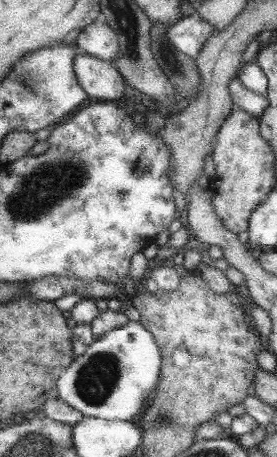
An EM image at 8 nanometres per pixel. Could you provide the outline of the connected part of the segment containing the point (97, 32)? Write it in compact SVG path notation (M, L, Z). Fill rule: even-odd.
M101 18L84 27L74 44L82 49L84 54L96 56L101 60L113 62L118 56L115 31Z

